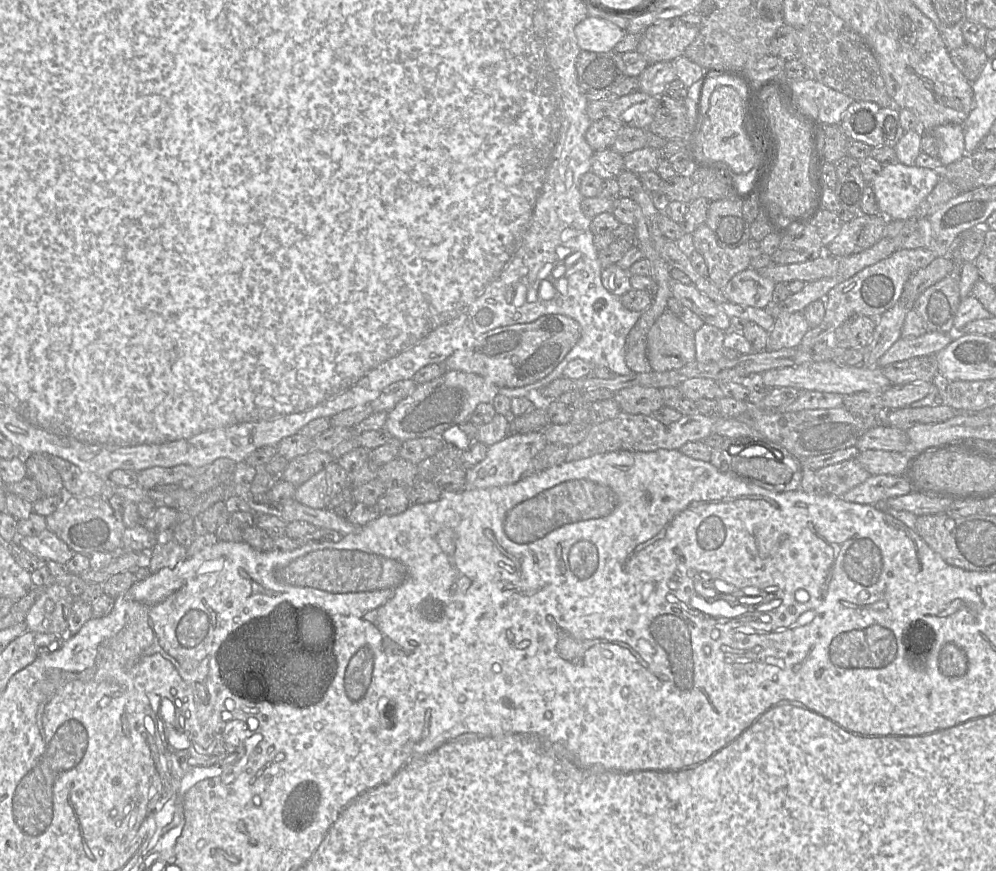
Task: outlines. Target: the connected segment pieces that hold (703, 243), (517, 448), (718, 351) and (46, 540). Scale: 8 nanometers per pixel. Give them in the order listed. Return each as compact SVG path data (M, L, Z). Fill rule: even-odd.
M706 223L698 226L692 236L695 250L704 257L709 280L720 289L723 289L735 275L748 269L752 258L762 254L760 242L751 238L735 248L721 246Z
M544 430L524 434L510 433L501 441L488 447L486 457L466 469L465 490L489 489L516 483L528 474L532 459L546 446Z
M703 324L694 332L695 361L716 362L724 358L725 332L715 326Z
M48 528L36 536L18 537L16 542L45 562L66 564L74 555L68 545Z

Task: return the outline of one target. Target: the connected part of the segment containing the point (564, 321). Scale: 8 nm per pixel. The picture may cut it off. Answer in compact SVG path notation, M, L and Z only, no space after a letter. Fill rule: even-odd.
M546 314L532 322L490 330L456 350L444 364L446 370L480 375L499 388L523 387L548 376L576 345L580 336L580 326L573 318L563 314Z

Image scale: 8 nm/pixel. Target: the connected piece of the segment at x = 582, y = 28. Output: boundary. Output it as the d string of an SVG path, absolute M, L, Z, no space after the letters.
M588 16L575 27L575 37L580 51L614 51L625 31L607 17Z

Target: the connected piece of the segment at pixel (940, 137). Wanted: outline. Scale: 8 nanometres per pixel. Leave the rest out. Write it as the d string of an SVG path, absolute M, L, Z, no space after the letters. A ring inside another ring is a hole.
M948 123L936 126L931 131L922 131L922 132L931 132L931 134L936 138L939 150L938 158L943 166L948 166L956 162L965 154L963 125Z

